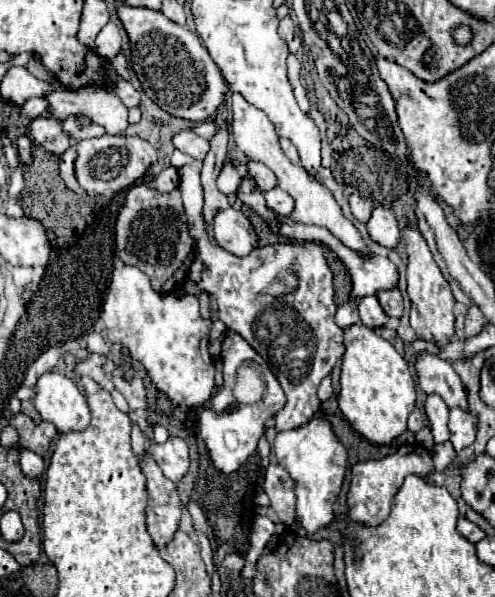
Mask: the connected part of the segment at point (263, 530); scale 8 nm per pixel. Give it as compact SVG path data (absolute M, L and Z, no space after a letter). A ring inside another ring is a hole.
M256 516L254 526L252 526L252 536L250 536L250 550L246 554L246 568L242 570L242 576L246 580L252 580L254 576L254 568L256 568L256 560L262 554L264 546L268 544L268 540L272 536L280 536L284 534L286 526L284 524L274 524L270 518L264 516Z

